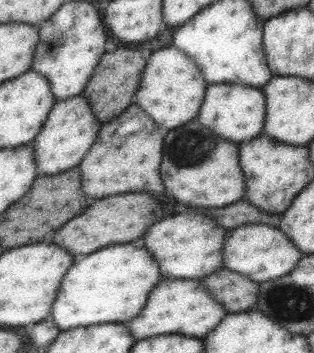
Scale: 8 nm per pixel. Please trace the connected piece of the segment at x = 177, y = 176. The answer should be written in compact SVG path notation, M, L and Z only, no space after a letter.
M194 119L171 129L164 141L162 179L176 201L192 207L226 207L244 197L244 177L238 165L239 144L218 137L212 129Z

